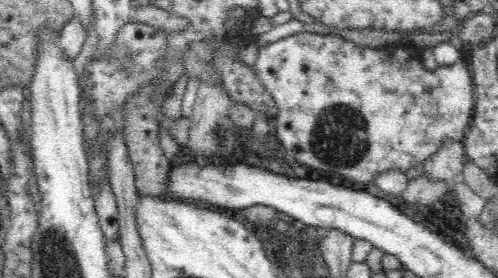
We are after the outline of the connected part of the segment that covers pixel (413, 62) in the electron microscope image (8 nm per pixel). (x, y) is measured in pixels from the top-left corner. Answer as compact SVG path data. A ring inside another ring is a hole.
M302 32L260 48L252 67L278 106L275 135L290 156L300 165L338 173L362 187L374 183L388 169L406 171L420 165L448 139L462 142L475 107L468 65L460 59L454 65L430 71L422 66L418 49L412 44L372 49L338 35Z

